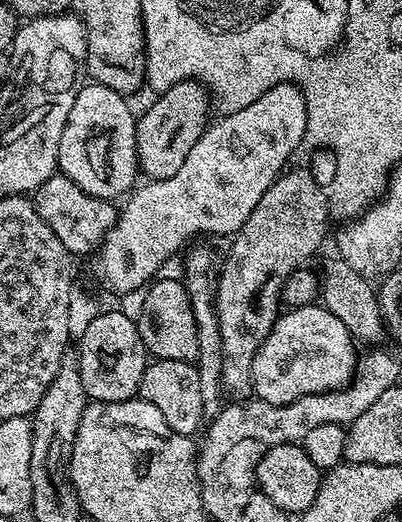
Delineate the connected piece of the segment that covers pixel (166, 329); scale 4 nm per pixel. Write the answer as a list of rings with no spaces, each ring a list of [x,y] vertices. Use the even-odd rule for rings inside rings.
[[[180,278],[159,280],[147,289],[148,297],[143,297],[140,314],[136,320],[136,329],[140,331],[145,349],[149,357],[158,360],[199,361],[198,326],[194,322],[194,310],[190,306],[188,289]]]

